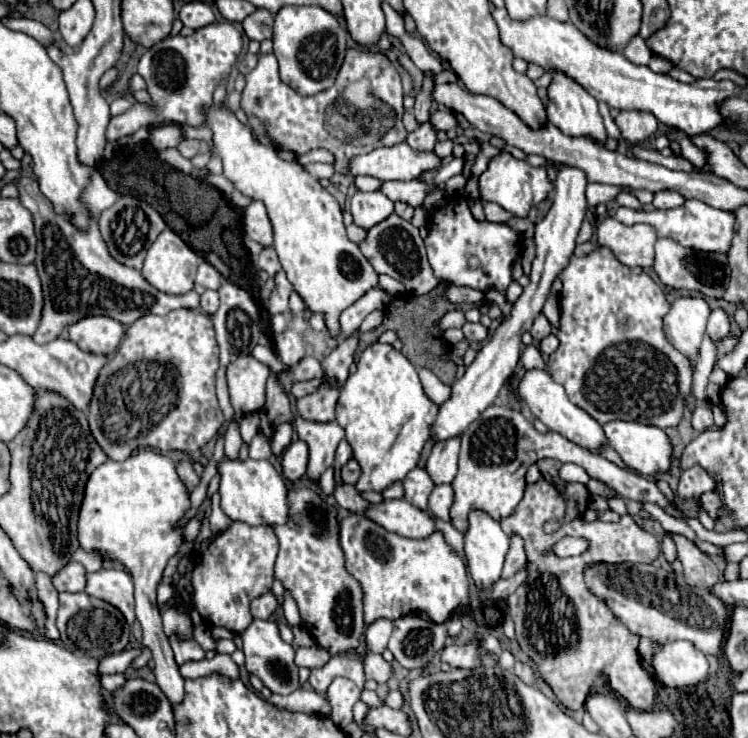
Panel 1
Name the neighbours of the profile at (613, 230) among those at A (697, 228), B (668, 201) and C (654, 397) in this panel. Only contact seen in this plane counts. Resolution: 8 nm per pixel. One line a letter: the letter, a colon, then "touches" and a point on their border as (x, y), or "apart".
A: touches (637, 223)
B: apart
C: touches (616, 256)

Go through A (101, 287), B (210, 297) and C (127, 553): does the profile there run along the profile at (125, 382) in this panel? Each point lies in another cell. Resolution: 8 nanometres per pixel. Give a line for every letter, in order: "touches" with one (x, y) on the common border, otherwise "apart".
A: touches (161, 315)
B: touches (204, 313)
C: touches (136, 451)

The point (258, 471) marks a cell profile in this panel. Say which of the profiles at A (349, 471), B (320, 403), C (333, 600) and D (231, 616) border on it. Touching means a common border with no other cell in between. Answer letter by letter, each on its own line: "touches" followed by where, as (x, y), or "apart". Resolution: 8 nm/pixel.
A: apart
B: apart
C: touches (288, 508)
D: touches (251, 526)

